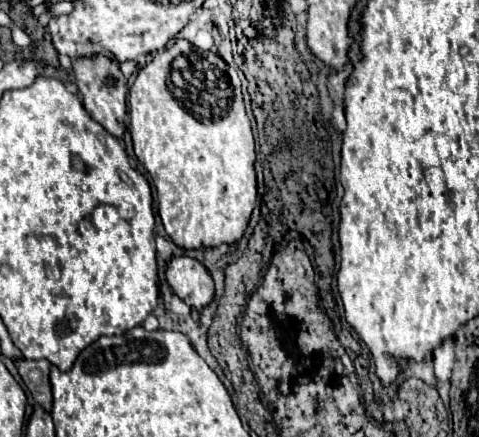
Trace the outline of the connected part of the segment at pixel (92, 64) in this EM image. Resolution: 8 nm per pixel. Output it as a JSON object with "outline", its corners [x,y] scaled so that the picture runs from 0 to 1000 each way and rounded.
{"outline":[[[194,128],[194,133],[161,133],[152,137],[152,169],[169,211],[169,229],[186,265],[207,279],[232,311],[244,320],[257,316],[257,275],[265,265],[261,224],[265,224],[265,188],[261,174],[248,160],[248,146],[219,133],[219,128]]]}

